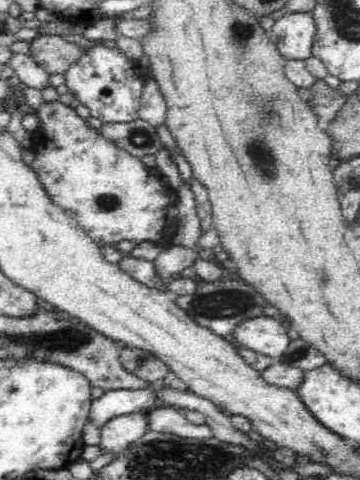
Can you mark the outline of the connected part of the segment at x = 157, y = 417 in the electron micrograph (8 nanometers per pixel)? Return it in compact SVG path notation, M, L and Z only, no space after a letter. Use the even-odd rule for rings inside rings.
M157 406L148 413L151 431L198 440L214 437L210 426L191 424L185 414L179 413L178 408Z

